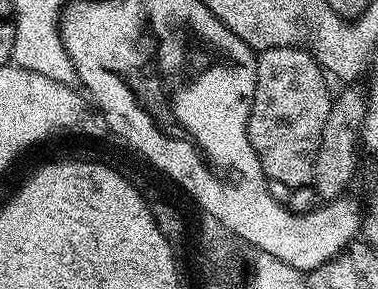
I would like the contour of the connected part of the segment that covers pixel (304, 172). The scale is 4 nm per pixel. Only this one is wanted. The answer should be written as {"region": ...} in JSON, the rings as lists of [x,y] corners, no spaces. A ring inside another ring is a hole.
{"region":[[[282,46],[262,51],[257,58],[257,84],[251,101],[251,115],[247,125],[249,144],[253,144],[255,158],[261,160],[261,168],[268,178],[281,180],[293,188],[309,186],[315,181],[315,161],[325,132],[325,120],[329,120],[333,90],[327,87],[328,75],[308,51],[298,46]]]}

